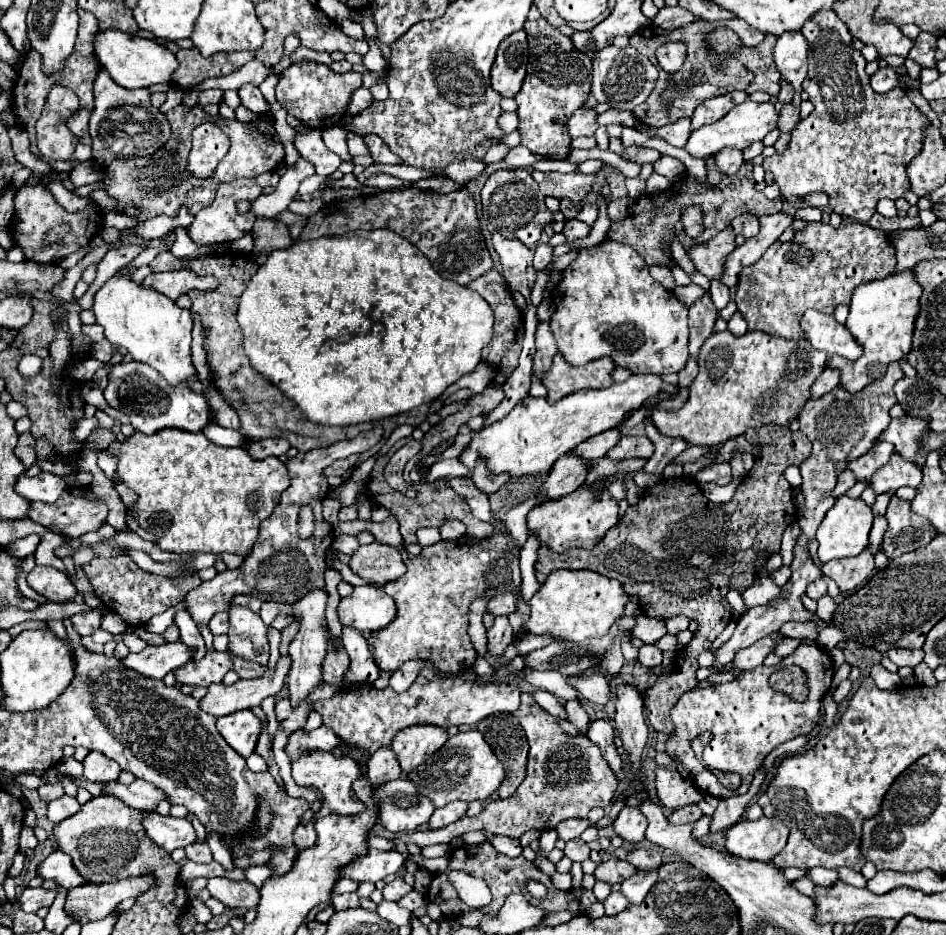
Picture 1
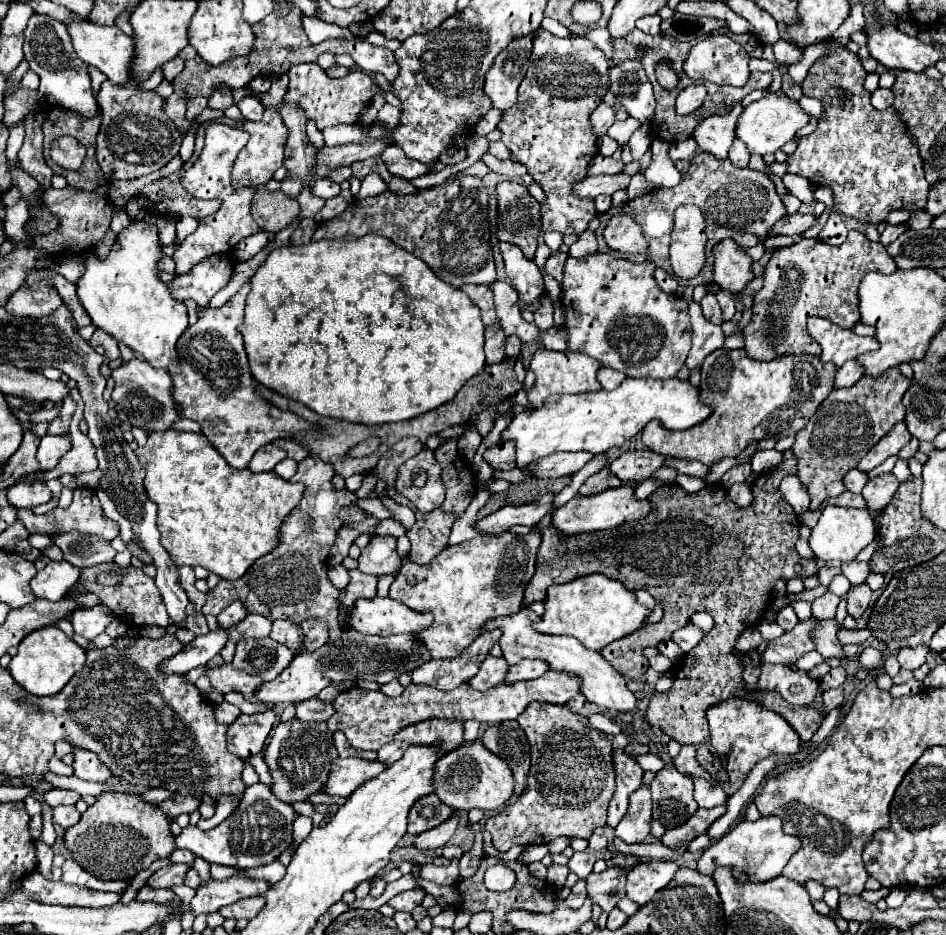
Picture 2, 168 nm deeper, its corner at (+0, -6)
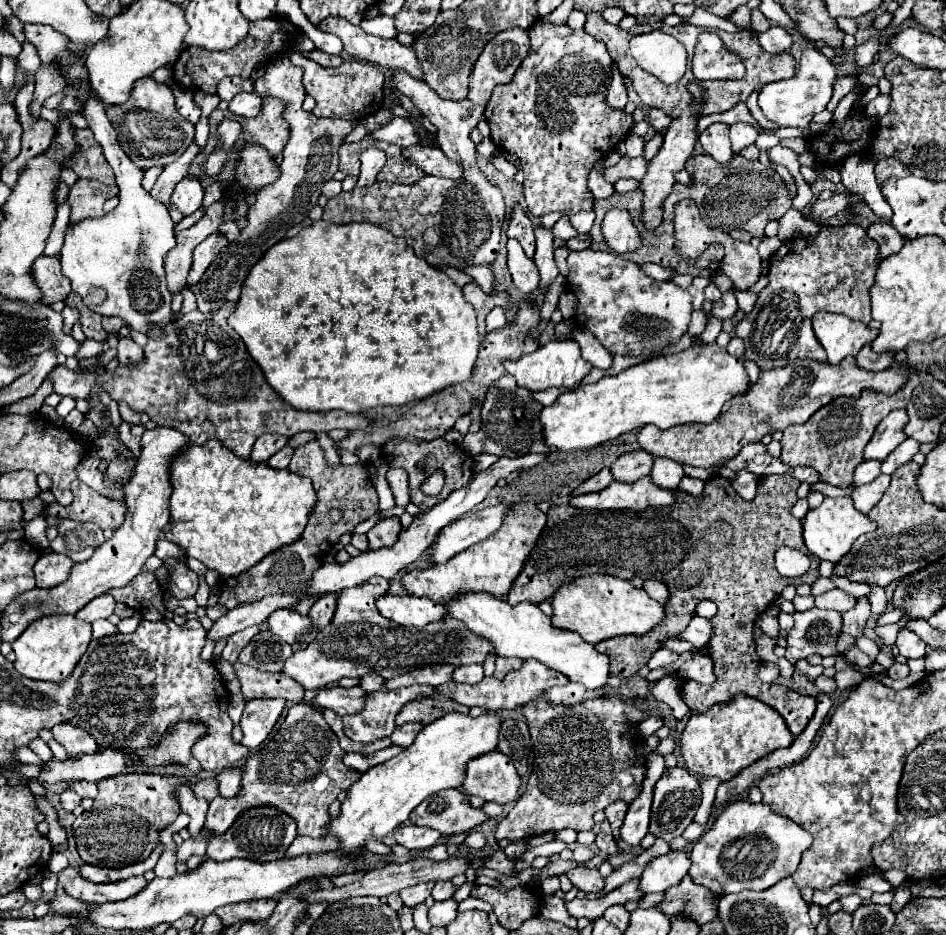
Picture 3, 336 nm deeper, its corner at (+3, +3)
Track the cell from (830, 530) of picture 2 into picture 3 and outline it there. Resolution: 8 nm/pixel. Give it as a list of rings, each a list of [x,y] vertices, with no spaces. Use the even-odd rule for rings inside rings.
[[[825,498],[821,502],[821,506],[809,510],[803,518],[803,538],[805,538],[809,552],[819,556],[821,560],[829,560],[833,564],[835,564],[835,560],[843,558],[849,552],[851,544],[861,534],[875,532],[875,528],[877,528],[877,524],[873,520],[869,520],[869,516],[859,514],[857,508],[853,506],[851,498]]]

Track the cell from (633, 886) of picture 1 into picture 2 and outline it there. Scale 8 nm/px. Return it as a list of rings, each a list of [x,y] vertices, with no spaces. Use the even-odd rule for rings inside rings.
[[[644,861],[628,871],[626,897],[646,905],[656,891],[666,887],[678,869],[676,861]]]

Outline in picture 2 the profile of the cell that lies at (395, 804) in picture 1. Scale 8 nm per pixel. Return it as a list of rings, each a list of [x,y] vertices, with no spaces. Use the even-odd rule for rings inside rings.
[[[434,793],[424,795],[412,805],[408,813],[408,835],[414,837],[426,829],[432,829],[442,821],[446,821],[450,815],[452,815],[452,809],[442,805],[442,801],[434,797]]]

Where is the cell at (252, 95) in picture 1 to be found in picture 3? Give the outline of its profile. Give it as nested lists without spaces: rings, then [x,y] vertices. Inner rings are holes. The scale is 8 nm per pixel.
[[[241,92],[229,102],[229,112],[243,116],[243,118],[255,118],[261,112],[263,100],[255,92]]]

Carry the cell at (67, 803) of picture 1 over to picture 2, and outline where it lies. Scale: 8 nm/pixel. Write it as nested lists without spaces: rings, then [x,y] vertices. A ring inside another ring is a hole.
[[[74,805],[72,807],[54,807],[52,817],[54,817],[54,823],[68,829],[80,821],[80,811]]]

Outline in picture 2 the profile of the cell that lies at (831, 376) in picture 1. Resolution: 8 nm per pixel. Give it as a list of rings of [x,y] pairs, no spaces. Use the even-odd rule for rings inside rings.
[[[846,361],[842,367],[836,369],[836,377],[834,377],[834,389],[842,389],[842,387],[850,387],[854,385],[858,379],[862,377],[862,365],[858,365],[858,361]]]

